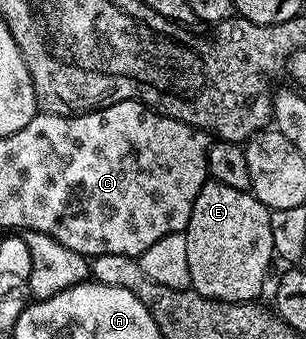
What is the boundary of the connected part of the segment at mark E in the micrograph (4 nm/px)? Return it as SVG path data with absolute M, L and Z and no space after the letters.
M207 181L192 205L192 217L184 232L188 241L188 273L191 288L199 295L219 299L225 303L246 305L251 302L249 299L256 298L266 283L270 262L275 262L276 259L270 213L270 208L264 206L249 190L241 191L228 185Z

